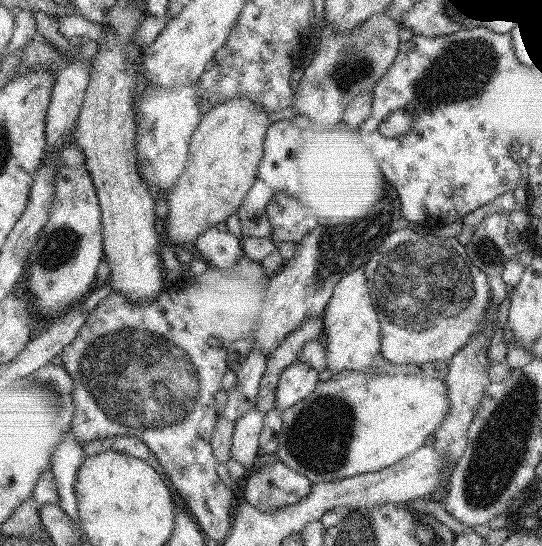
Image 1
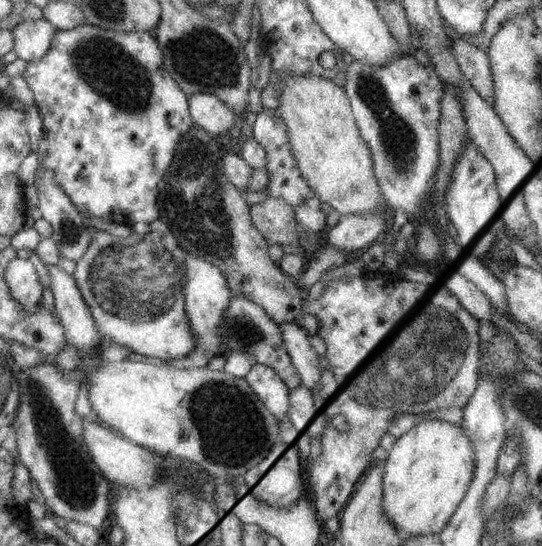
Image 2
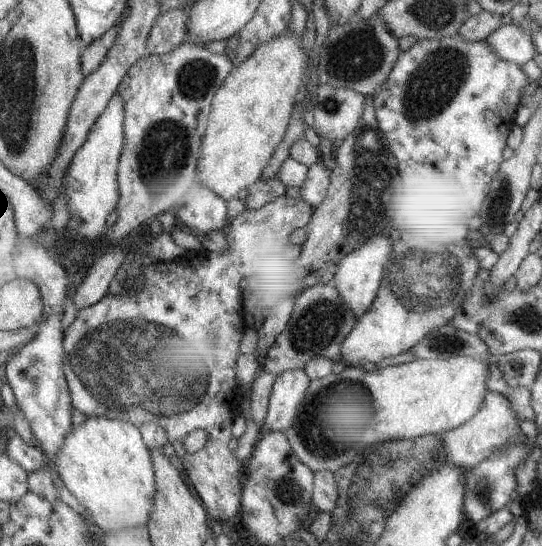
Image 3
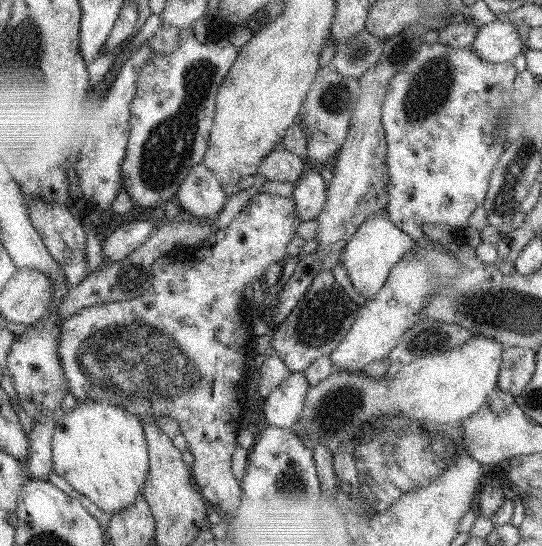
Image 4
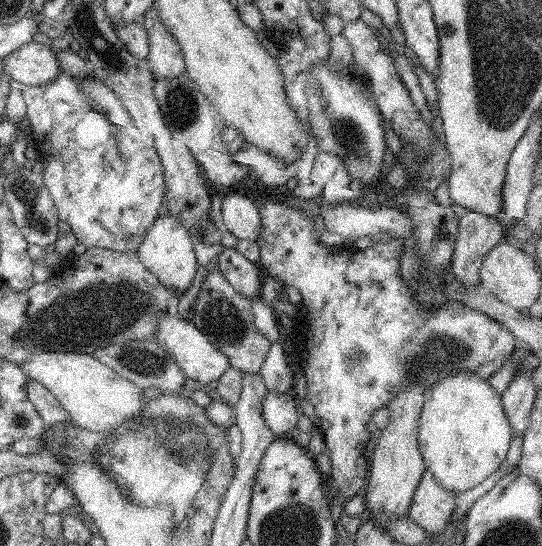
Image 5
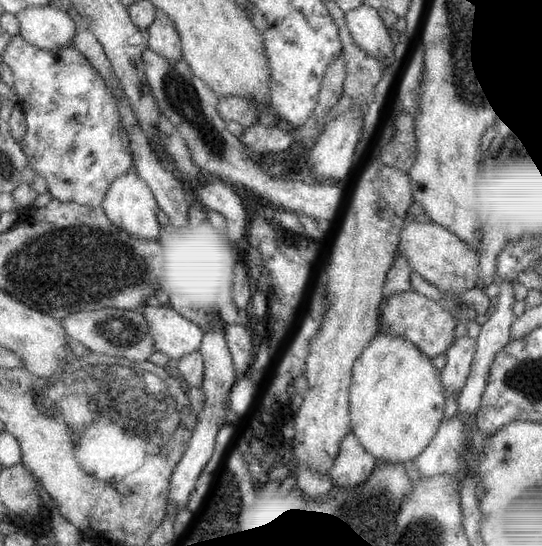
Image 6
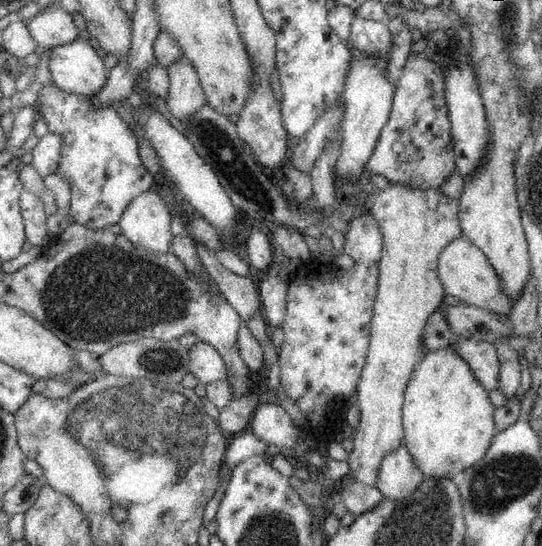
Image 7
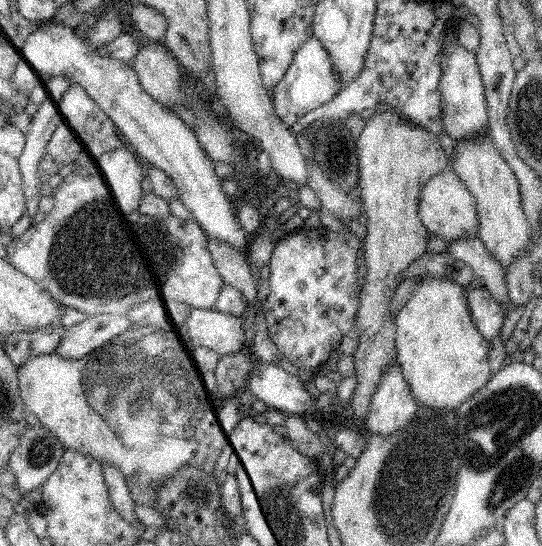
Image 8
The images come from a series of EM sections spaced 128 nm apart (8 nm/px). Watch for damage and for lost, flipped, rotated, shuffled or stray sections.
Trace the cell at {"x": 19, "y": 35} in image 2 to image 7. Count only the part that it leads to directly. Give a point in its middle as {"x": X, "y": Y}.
{"x": 75, "y": 67}

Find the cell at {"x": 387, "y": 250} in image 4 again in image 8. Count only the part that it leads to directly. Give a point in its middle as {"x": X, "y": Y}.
{"x": 117, "y": 178}

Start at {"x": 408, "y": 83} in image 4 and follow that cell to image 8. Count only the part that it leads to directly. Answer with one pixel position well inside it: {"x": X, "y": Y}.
{"x": 87, "y": 133}

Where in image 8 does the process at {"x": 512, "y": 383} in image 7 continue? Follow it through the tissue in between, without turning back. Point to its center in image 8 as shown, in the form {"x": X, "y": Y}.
{"x": 473, "y": 252}

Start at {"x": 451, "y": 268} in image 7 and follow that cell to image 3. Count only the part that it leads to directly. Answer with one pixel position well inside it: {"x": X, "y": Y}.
{"x": 17, "y": 304}

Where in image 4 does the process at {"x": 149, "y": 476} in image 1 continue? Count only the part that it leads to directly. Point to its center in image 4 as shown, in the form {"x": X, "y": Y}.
{"x": 100, "y": 449}

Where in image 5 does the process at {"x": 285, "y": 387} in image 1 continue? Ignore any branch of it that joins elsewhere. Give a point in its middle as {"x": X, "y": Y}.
{"x": 281, "y": 411}

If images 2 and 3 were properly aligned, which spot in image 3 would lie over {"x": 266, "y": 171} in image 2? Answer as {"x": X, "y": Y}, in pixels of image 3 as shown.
{"x": 295, "y": 170}

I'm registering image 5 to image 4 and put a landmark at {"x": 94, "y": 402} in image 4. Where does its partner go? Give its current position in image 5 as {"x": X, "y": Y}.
{"x": 463, "y": 398}

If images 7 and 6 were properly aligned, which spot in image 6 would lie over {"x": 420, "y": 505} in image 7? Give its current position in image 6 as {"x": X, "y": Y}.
{"x": 366, "y": 471}

